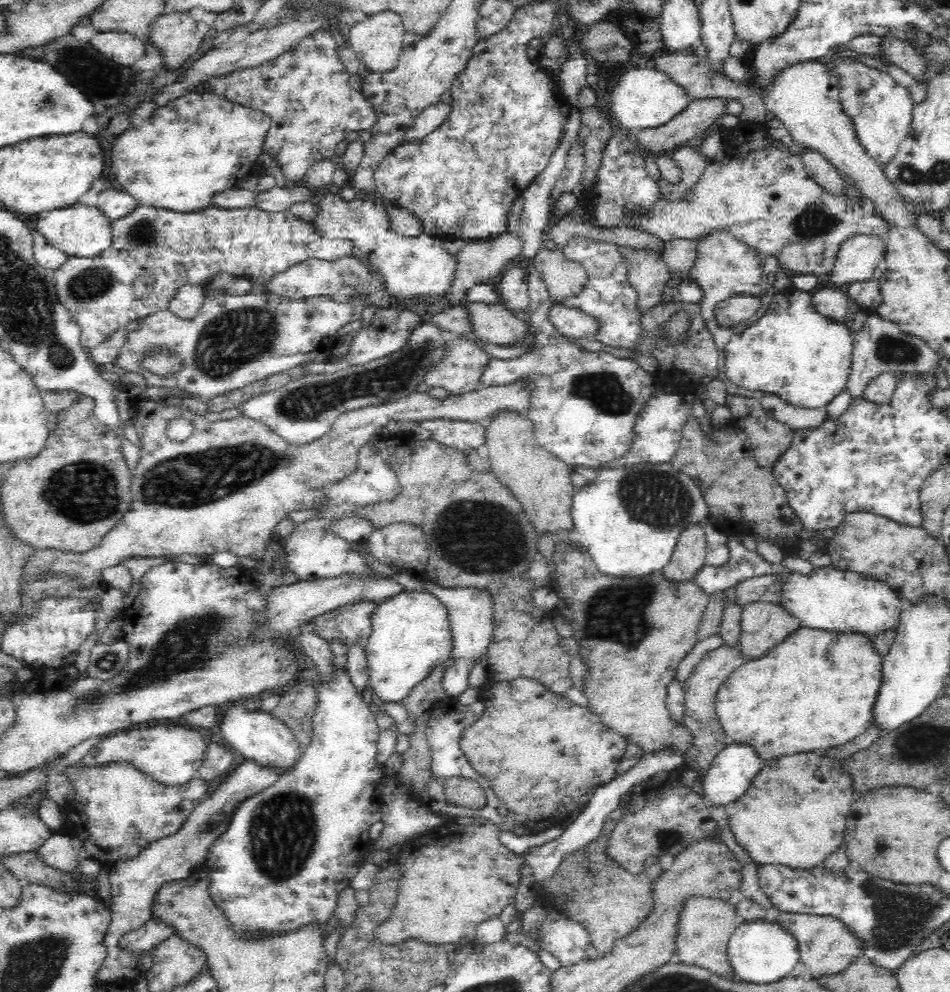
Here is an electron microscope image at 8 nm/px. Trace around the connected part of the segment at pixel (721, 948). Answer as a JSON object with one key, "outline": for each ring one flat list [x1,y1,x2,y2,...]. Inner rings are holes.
{"outline":[[689,896,682,905,682,908,677,914,677,923,675,924,675,938,674,938,674,952,678,954,680,963,686,966,696,966,704,970,708,970,716,976,733,976,731,966,727,960,727,944,732,937,732,933,737,929,741,923,740,916,738,916,738,901,739,898,719,899,716,897,703,896]]}

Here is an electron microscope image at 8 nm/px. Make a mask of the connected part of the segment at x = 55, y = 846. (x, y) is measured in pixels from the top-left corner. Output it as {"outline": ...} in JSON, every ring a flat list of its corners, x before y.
{"outline":[[56,833,38,851,47,864,72,872,79,868,80,858,84,855,84,842,81,836]]}

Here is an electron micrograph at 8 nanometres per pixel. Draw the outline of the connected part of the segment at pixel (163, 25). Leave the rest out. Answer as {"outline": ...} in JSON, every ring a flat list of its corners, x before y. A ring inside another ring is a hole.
{"outline":[[189,11,162,13,151,24,150,40,164,53,164,65,178,70,188,58,195,58,204,40]]}

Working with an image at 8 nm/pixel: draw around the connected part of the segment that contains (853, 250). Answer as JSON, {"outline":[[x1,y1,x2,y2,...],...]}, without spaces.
{"outline":[[853,236,843,242,835,254,831,269,822,285,839,289,840,286,866,282,881,263,886,241,873,236]]}

